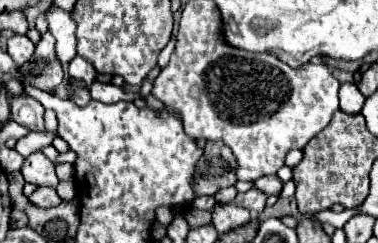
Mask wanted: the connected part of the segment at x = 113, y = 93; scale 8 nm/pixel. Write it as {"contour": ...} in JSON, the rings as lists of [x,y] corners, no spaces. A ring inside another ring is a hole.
{"contour":[[[94,82],[90,86],[90,94],[94,100],[100,100],[100,102],[118,102],[118,100],[135,100],[140,98],[140,93],[128,93],[124,92],[122,88],[114,86],[114,84],[104,84],[104,82]]]}

